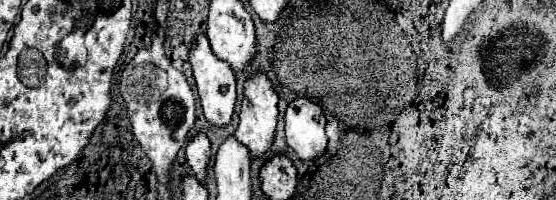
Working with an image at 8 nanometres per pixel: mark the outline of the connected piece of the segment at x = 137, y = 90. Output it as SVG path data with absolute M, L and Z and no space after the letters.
M158 26L148 51L140 51L122 71L120 95L126 101L134 137L140 141L142 151L166 151L166 165L170 165L194 125L194 95L186 77L172 69L164 55L164 41L164 28Z

